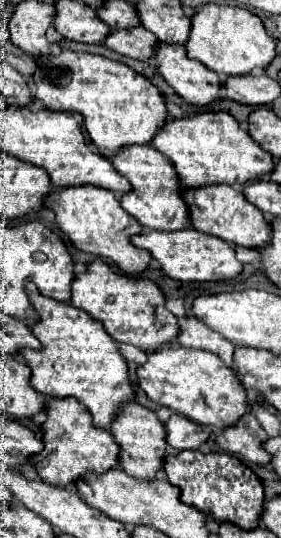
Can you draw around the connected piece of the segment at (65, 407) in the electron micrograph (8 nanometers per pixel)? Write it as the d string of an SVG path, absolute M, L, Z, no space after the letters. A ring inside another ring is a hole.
M49 397L49 401L45 403L45 415L49 417L41 425L45 447L41 453L29 457L29 463L33 465L33 469L39 473L39 477L45 483L65 487L65 485L81 479L87 471L103 473L117 463L119 445L115 443L113 435L107 429L95 427L91 423L89 411L83 405L79 405L75 399L71 399L71 397L65 397L65 399L55 397L53 399L53 397Z

